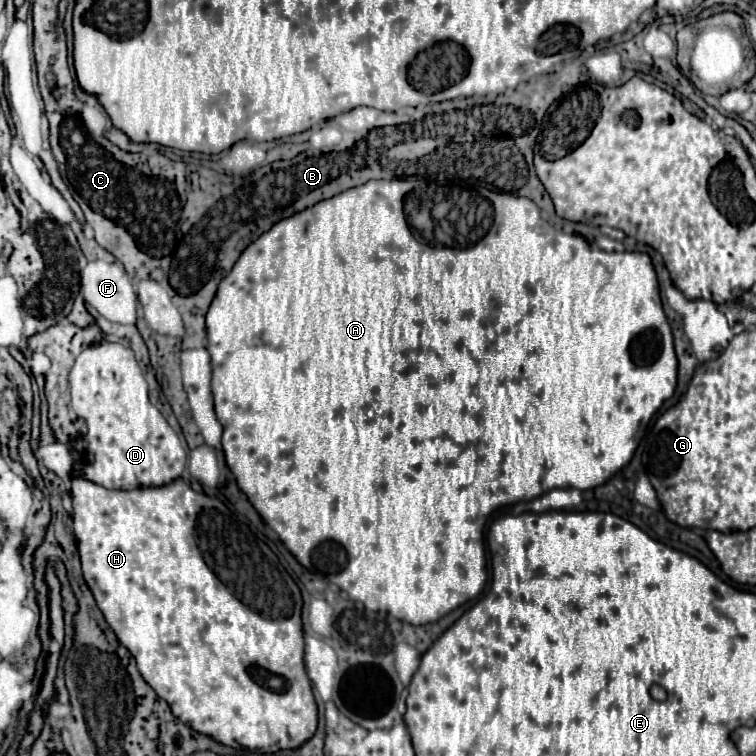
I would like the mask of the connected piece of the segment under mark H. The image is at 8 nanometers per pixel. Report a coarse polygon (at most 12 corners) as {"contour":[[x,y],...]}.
{"contour":[[72,478],[84,580],[172,714],[318,726],[276,534]]}

